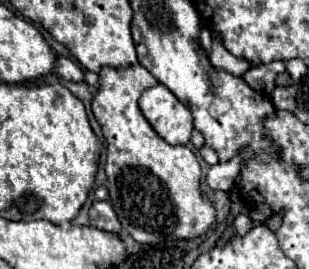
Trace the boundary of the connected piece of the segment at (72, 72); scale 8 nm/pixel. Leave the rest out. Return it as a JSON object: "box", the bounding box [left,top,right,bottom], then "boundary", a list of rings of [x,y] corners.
{"box":[55,56,83,82],"boundary":[[[55,56],[55,72],[61,74],[63,78],[67,78],[67,80],[73,80],[73,82],[83,80],[83,70],[65,56]]]}

